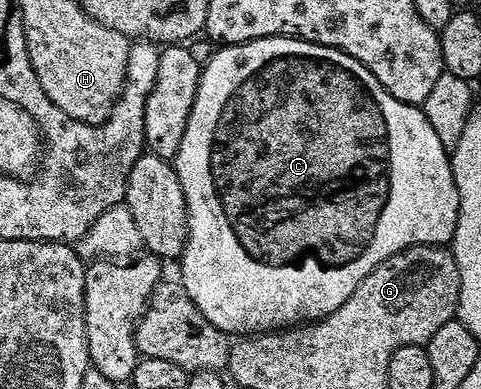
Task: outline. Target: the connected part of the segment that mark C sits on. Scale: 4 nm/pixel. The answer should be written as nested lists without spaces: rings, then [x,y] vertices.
[[[259,39],[253,43],[240,43],[237,47],[221,46],[220,51],[209,63],[203,64],[200,72],[200,84],[194,101],[194,109],[190,113],[190,121],[186,129],[186,137],[182,137],[182,149],[176,155],[174,166],[181,181],[181,187],[185,193],[185,201],[188,206],[188,246],[186,247],[182,263],[184,263],[184,279],[182,286],[187,289],[188,295],[198,305],[198,309],[211,319],[214,326],[221,332],[234,337],[251,337],[255,334],[276,333],[285,329],[292,329],[299,325],[310,322],[319,322],[325,317],[333,315],[342,307],[357,291],[358,285],[362,283],[378,267],[385,263],[390,257],[398,252],[407,251],[412,247],[421,246],[447,246],[451,244],[458,229],[460,220],[460,194],[458,185],[454,181],[451,156],[449,150],[438,137],[434,127],[427,119],[423,110],[415,104],[398,101],[391,93],[382,86],[354,57],[345,55],[344,52],[336,50],[335,47],[322,47],[319,43],[308,43],[304,39]]]

